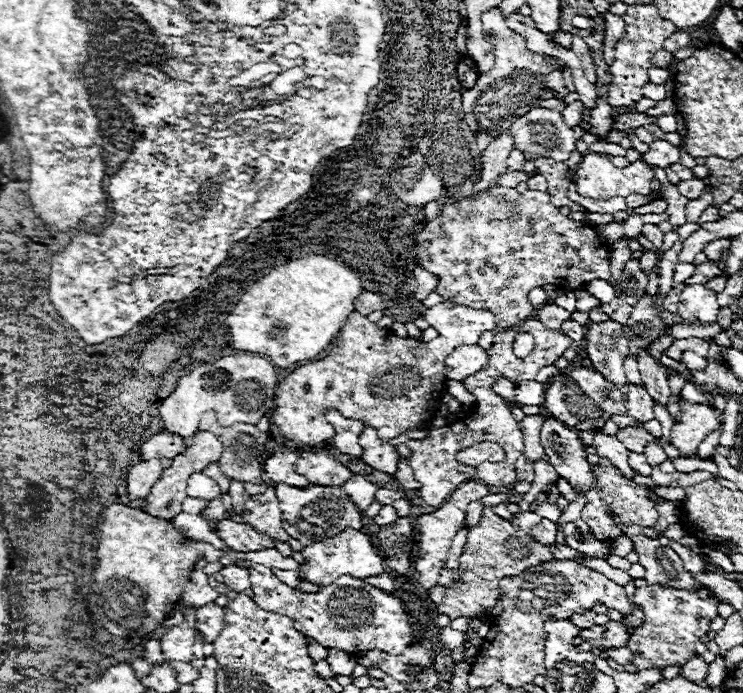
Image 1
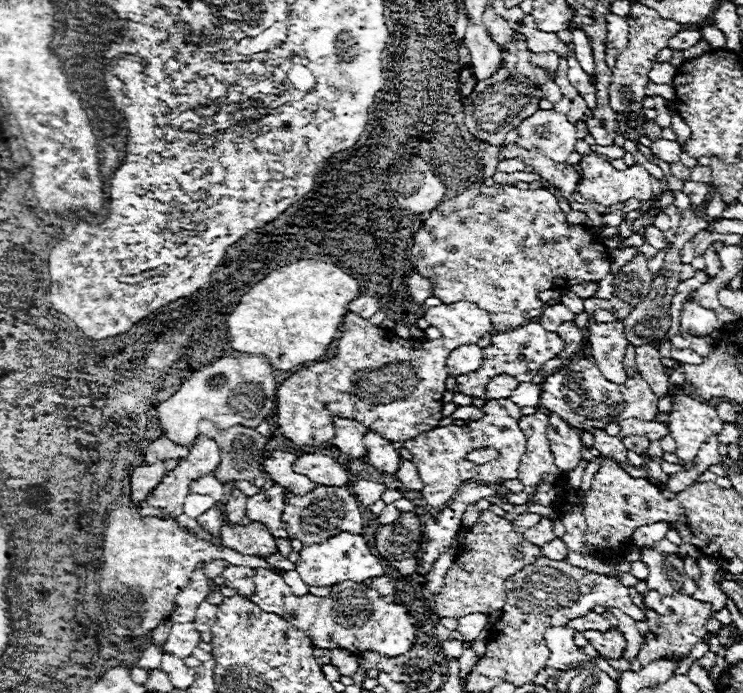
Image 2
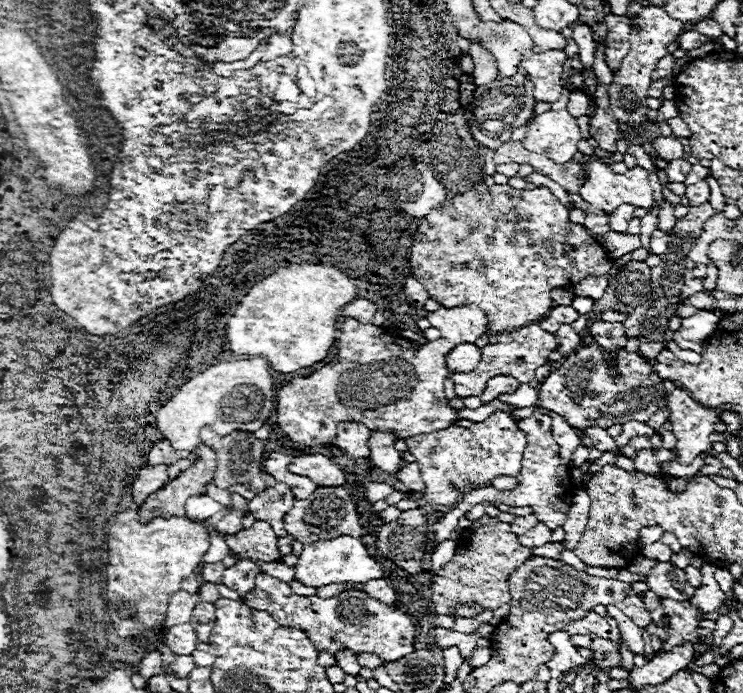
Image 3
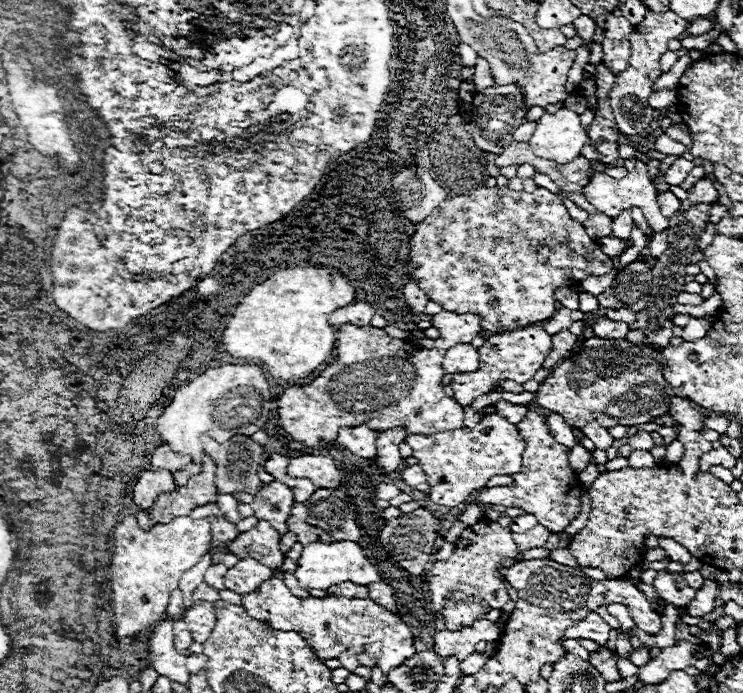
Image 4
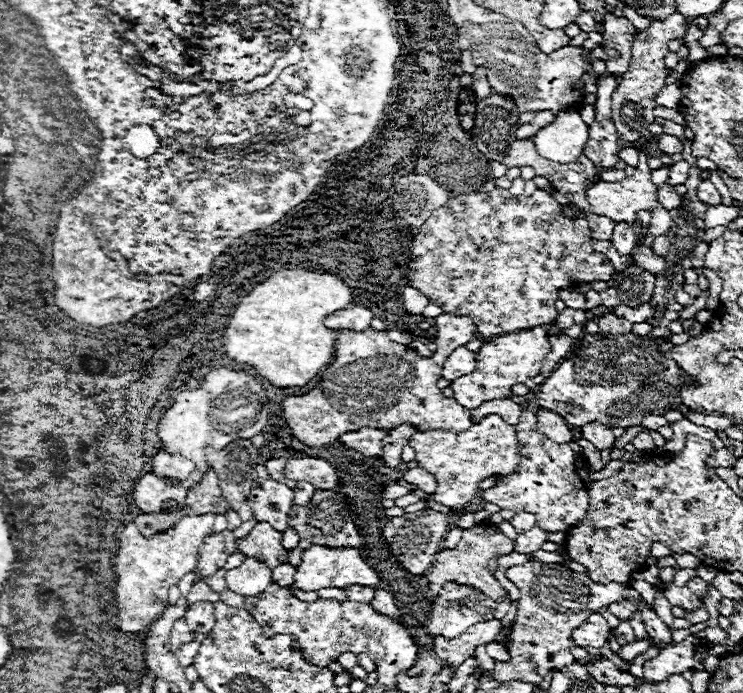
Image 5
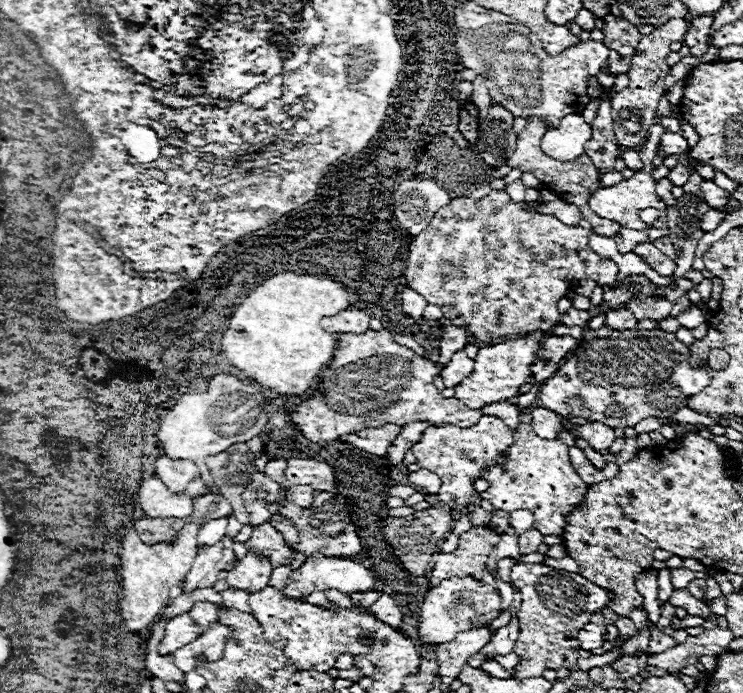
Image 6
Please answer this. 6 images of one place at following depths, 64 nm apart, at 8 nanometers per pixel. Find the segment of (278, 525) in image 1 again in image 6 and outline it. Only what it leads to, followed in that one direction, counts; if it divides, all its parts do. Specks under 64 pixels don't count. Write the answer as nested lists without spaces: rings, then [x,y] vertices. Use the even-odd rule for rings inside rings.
[[[256,472],[252,476],[252,482],[242,492],[242,502],[246,506],[246,512],[250,514],[250,520],[248,520],[250,526],[260,526],[260,524],[272,520],[272,516],[268,512],[270,504],[276,504],[276,502],[286,504],[280,490],[282,490],[282,486],[276,484],[274,480],[270,480],[268,476],[264,476],[260,472]]]

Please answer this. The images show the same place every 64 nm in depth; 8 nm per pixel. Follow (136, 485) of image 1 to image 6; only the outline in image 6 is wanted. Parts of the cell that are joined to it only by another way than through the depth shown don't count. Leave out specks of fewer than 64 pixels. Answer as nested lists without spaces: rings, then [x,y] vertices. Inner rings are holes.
[[[156,476],[144,480],[138,490],[142,510],[152,518],[188,518],[192,514],[192,500],[186,494],[172,494]]]

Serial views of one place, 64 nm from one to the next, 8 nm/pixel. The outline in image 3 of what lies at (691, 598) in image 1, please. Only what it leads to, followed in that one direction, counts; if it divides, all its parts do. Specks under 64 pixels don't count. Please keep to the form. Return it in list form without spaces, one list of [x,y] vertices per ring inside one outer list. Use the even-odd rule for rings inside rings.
[[[662,600],[662,608],[664,614],[668,616],[670,622],[670,630],[668,630],[668,640],[664,642],[662,650],[672,650],[674,646],[682,646],[686,642],[694,642],[698,640],[698,620],[696,616],[700,616],[700,612],[696,610],[696,606],[692,606],[690,602],[676,602],[676,600]]]

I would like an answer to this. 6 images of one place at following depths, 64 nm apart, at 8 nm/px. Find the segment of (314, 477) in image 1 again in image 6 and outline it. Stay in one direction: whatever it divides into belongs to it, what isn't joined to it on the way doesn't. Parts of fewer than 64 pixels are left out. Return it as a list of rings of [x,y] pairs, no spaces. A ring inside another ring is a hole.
[[[290,458],[286,478],[294,484],[308,484],[320,492],[330,492],[336,486],[334,470],[314,458]]]

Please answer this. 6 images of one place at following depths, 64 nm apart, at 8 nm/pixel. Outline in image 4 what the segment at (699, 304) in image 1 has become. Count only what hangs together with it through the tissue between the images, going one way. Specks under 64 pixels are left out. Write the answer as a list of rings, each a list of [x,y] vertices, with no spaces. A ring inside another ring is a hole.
[[[692,318],[692,320],[684,326],[682,338],[684,338],[684,340],[698,340],[698,338],[702,338],[702,336],[710,330],[710,326],[712,326],[710,320],[704,320],[704,318]]]

